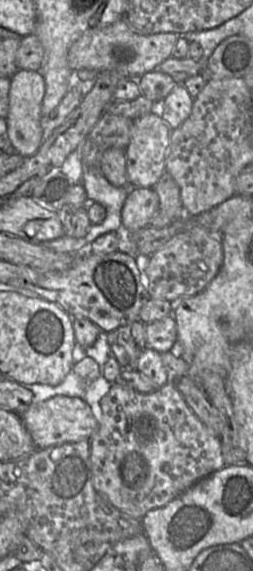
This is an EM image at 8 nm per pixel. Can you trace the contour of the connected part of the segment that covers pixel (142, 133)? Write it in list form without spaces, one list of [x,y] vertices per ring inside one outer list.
[[[157,110],[133,120],[130,142],[125,149],[129,187],[154,188],[165,171],[171,131]]]

